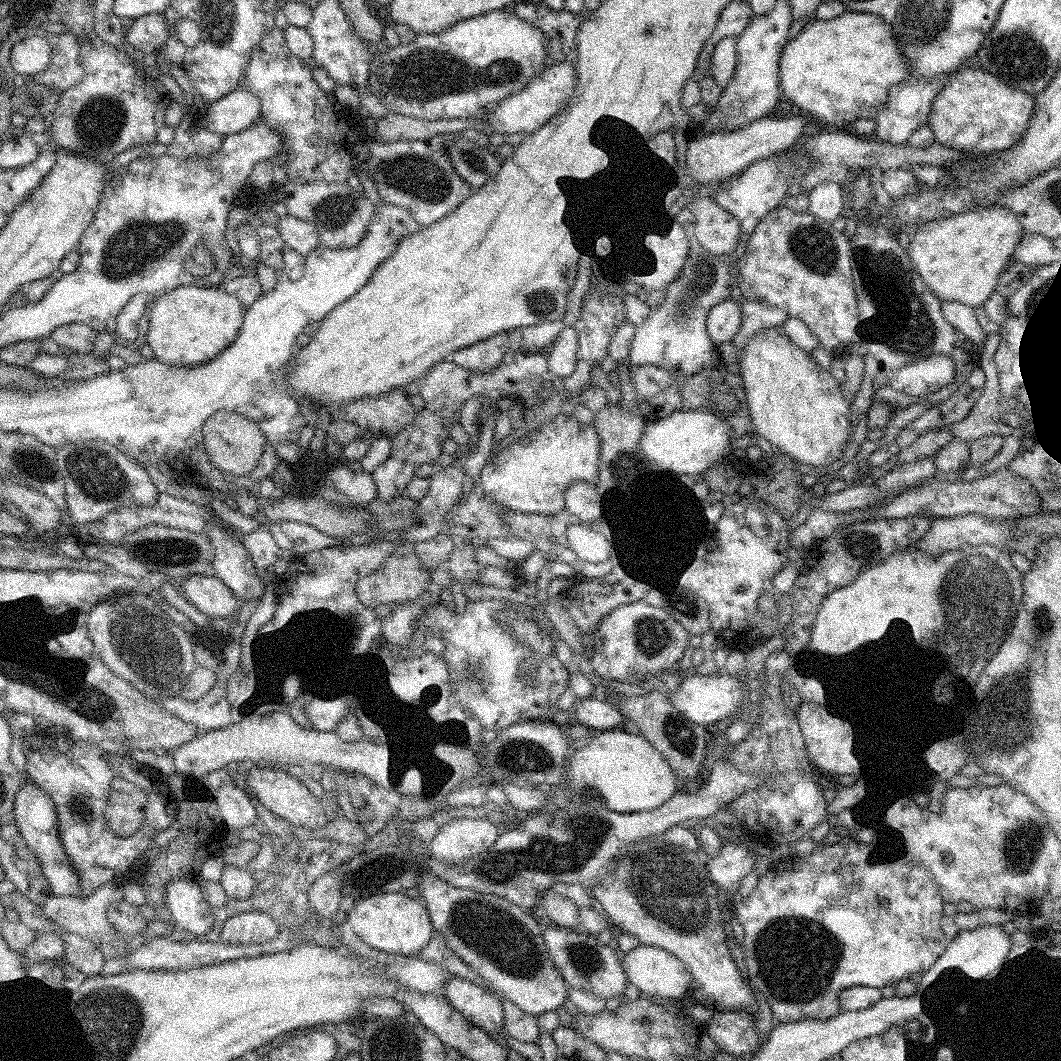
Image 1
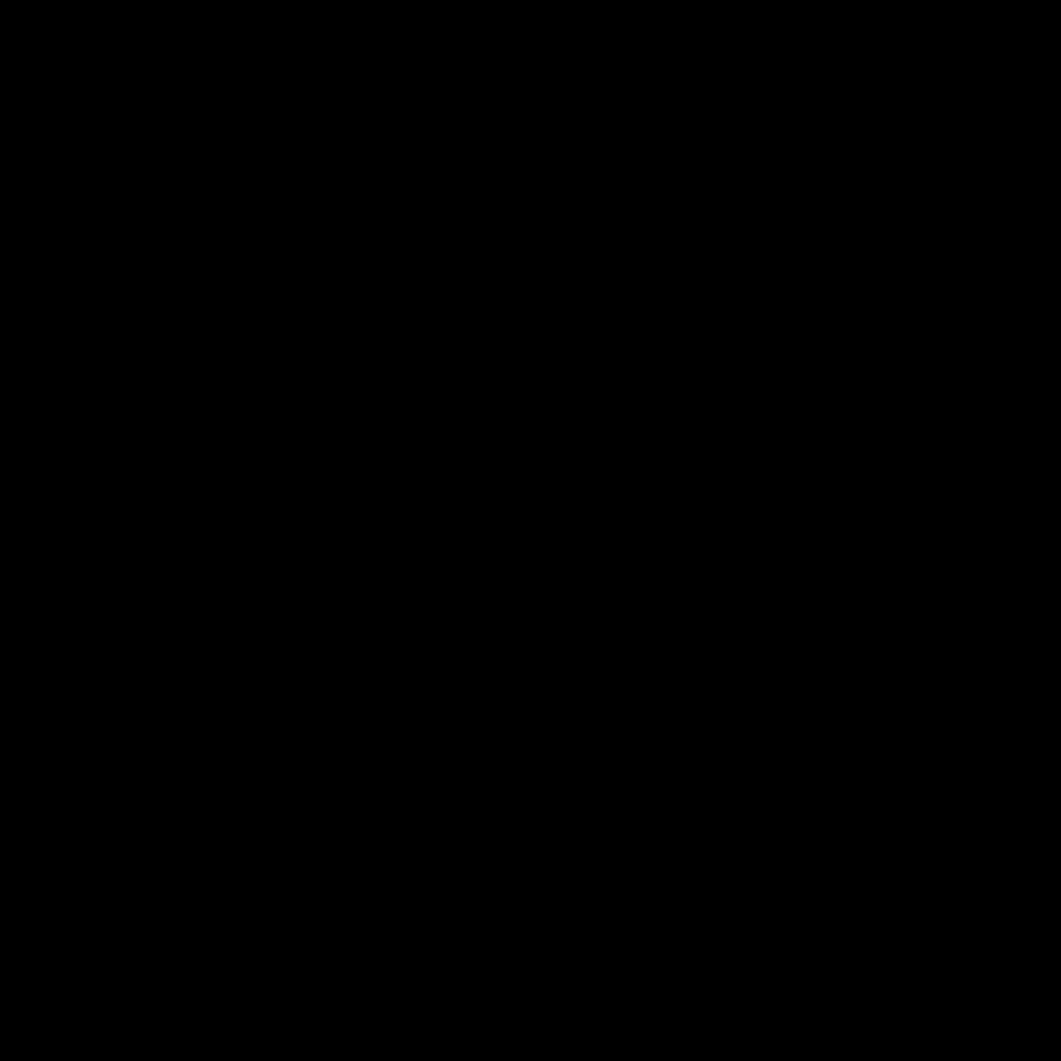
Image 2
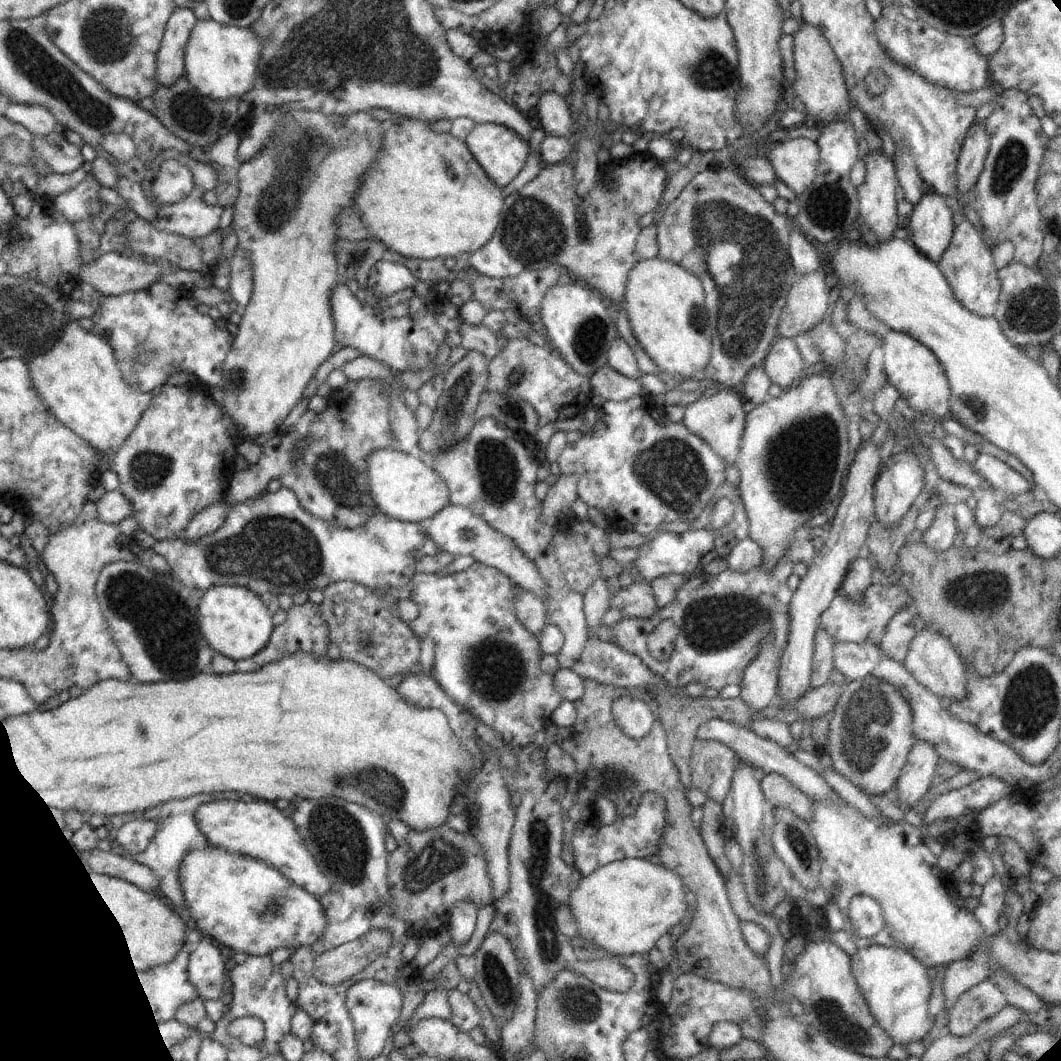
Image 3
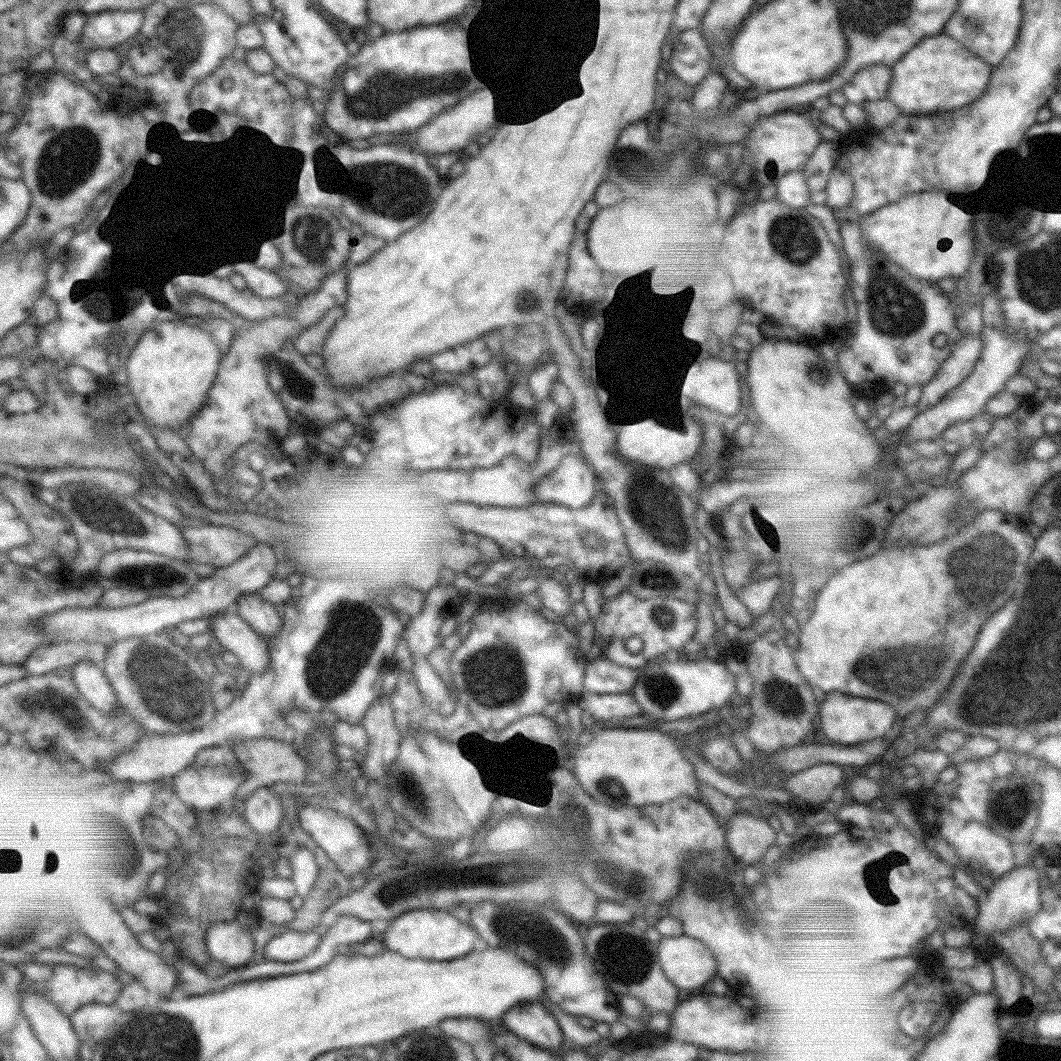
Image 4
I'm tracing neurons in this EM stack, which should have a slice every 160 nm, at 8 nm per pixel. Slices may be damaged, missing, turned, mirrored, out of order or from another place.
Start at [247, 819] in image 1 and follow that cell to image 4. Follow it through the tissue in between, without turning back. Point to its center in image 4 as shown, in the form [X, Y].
[263, 810]

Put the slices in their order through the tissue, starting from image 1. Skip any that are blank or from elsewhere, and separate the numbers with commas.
1, 4, 3

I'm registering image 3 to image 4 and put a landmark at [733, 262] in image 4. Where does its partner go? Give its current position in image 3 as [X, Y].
[194, 519]

